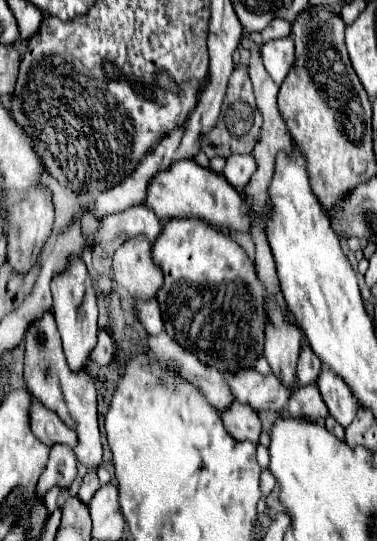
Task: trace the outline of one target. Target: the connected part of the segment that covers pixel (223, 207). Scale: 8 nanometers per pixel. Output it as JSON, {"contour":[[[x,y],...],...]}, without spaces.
{"contour":[[[179,160],[149,184],[145,206],[157,212],[161,220],[201,218],[219,230],[249,232],[249,214],[239,192],[217,172],[199,166],[195,160]]]}

